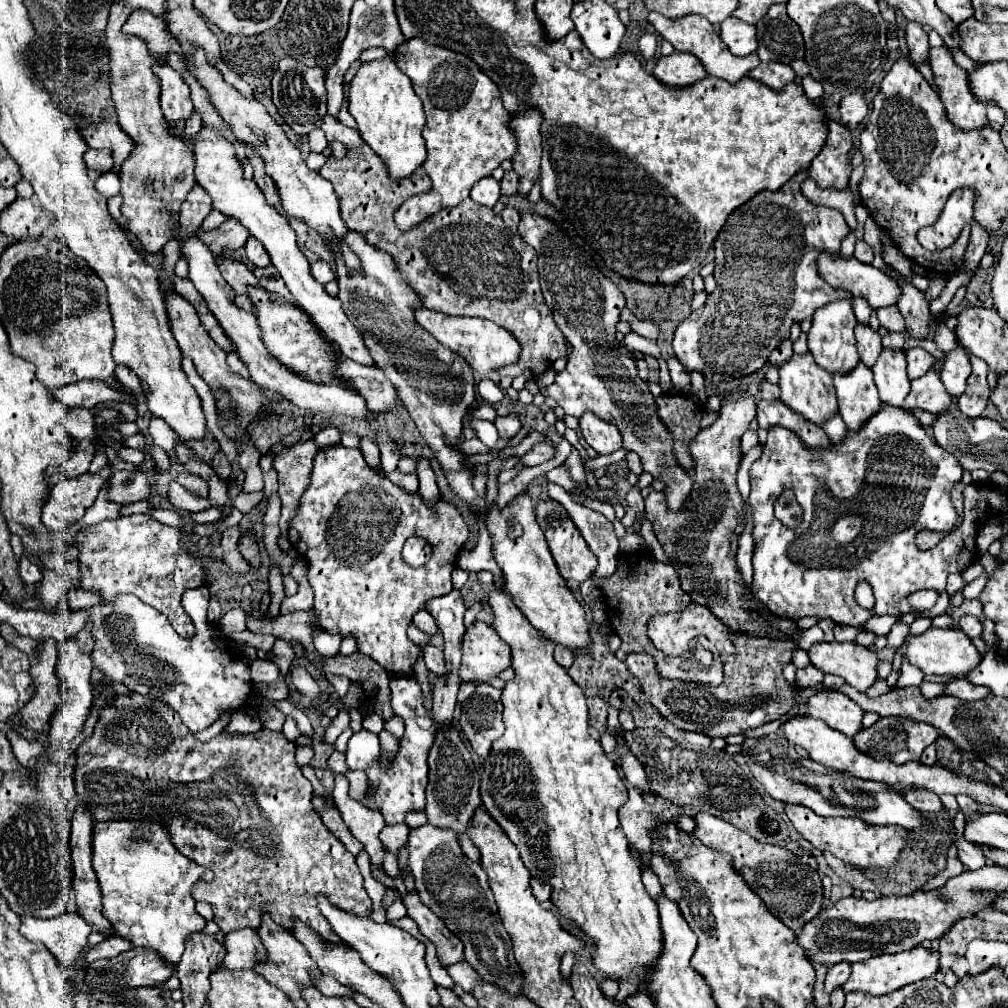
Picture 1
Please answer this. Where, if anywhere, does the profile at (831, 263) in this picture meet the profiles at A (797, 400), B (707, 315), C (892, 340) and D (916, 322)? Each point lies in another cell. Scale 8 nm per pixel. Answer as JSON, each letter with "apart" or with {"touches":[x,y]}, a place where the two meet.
{"A":"apart","B":{"touches":[824,279]},"C":"apart","D":{"touches":[897,283]}}

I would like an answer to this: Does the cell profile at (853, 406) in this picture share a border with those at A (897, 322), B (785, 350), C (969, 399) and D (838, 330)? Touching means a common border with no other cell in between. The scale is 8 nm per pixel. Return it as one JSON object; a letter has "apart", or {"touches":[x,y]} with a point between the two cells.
{"A":"apart","B":"apart","C":"apart","D":{"touches":[849,370]}}

